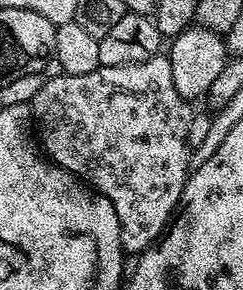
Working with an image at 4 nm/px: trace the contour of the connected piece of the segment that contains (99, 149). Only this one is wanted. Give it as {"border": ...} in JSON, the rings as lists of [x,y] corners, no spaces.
{"border":[[[164,53],[139,64],[100,65],[95,72],[87,72],[83,76],[60,72],[54,75],[54,78],[46,77],[43,88],[39,88],[39,96],[35,96],[31,103],[40,145],[57,165],[111,200],[121,225],[122,251],[129,256],[140,255],[165,233],[181,205],[181,193],[191,173],[188,124],[195,113],[194,107],[189,107],[192,105],[187,99],[175,92],[171,64]]]}

